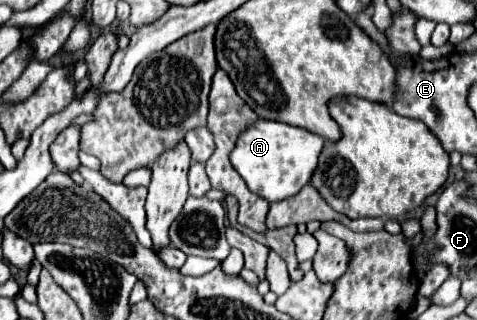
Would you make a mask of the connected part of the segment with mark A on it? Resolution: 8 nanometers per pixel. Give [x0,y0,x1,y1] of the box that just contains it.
[229,118,325,202]

